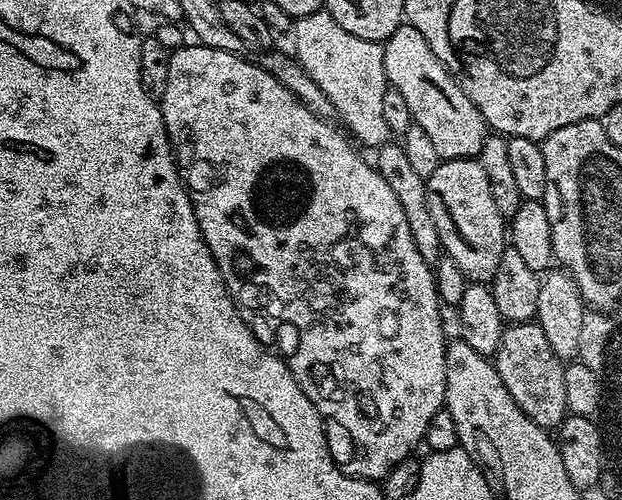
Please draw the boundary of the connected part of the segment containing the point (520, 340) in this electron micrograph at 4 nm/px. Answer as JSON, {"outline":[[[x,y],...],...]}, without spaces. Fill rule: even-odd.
{"outline":[[[533,320],[505,325],[494,355],[494,365],[498,376],[502,376],[502,384],[506,384],[506,392],[514,396],[514,404],[518,404],[534,424],[552,432],[568,417],[565,363],[550,348],[539,322]]]}

